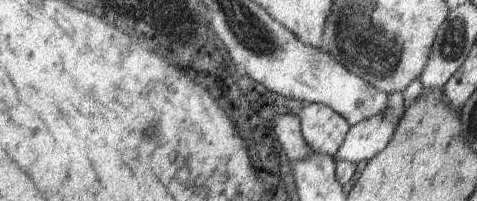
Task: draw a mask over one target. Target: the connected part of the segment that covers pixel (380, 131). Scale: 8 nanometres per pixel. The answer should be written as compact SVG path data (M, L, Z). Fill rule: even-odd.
M393 92L388 97L384 112L349 126L335 158L359 163L369 161L379 153L393 137L399 118L403 115L401 92Z

